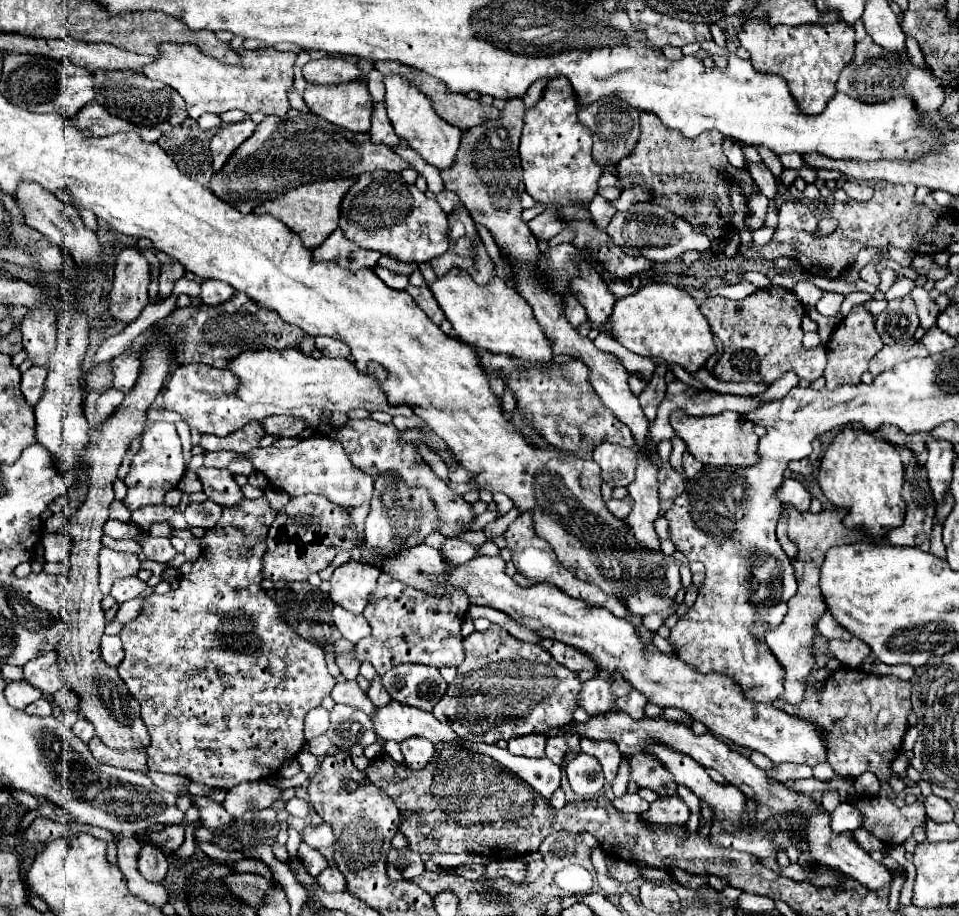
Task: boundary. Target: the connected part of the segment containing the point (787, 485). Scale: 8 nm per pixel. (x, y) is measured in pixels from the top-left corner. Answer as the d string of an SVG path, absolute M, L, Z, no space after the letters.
M788 477L788 479L782 481L780 489L776 491L776 497L778 497L784 505L792 505L792 507L796 507L796 509L800 509L800 511L808 511L810 499L812 499L810 493L804 489L804 485L802 485L800 481L792 479L792 477Z

